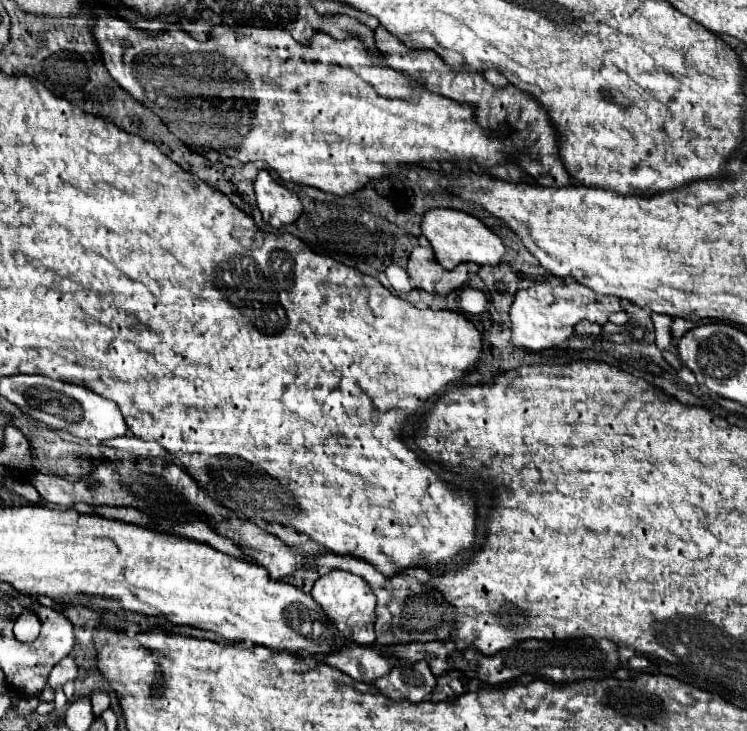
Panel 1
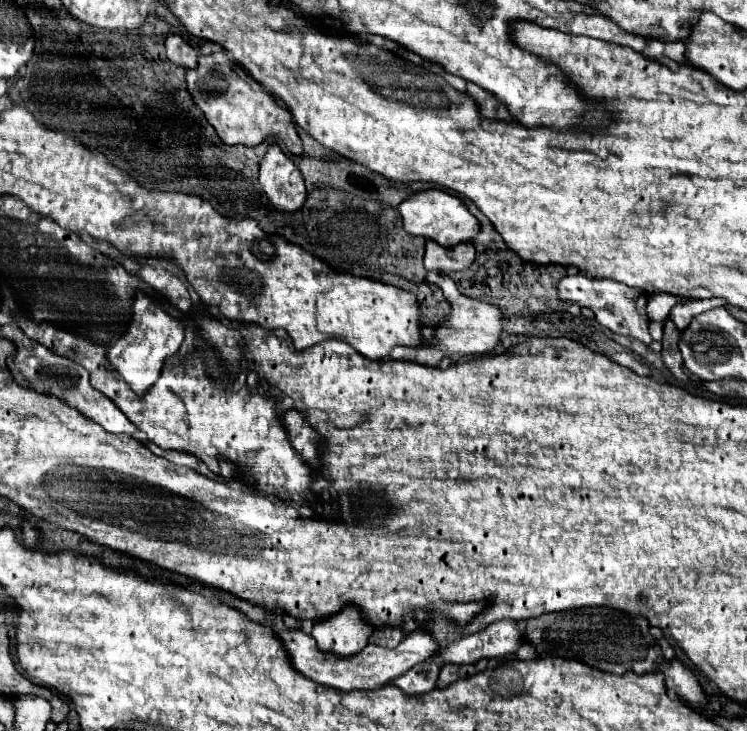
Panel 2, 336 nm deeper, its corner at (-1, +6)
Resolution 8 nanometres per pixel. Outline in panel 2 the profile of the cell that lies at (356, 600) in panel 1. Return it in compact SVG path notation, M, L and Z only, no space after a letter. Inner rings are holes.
M345 608L339 614L317 622L311 634L323 652L353 656L367 646L371 632L373 628L363 622L361 614L355 608Z

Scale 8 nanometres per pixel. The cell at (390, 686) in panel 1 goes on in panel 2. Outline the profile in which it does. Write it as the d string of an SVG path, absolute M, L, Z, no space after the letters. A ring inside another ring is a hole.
M433 660L417 664L415 668L411 668L411 672L407 672L407 676L401 676L399 680L393 680L393 684L397 688L401 688L405 694L425 694L431 692L437 686L437 678L439 678L439 670L441 666L435 664Z

